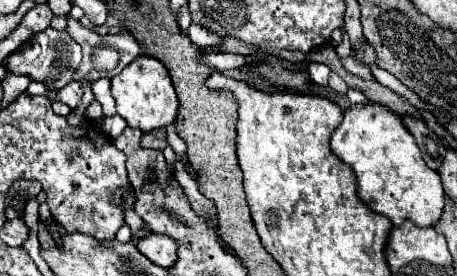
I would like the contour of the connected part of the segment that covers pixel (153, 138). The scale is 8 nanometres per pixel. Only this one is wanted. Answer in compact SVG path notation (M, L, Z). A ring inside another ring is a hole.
M159 128L159 130L153 130L153 132L143 134L141 146L143 146L143 148L151 148L151 150L165 150L165 146L167 146L165 128Z

